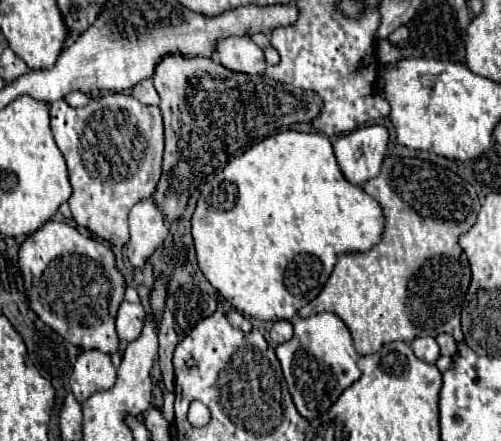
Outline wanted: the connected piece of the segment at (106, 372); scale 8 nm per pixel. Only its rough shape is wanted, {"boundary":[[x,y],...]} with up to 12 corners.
{"boundary":[[100,350],[82,352],[70,376],[78,402],[110,390],[116,368]]}

